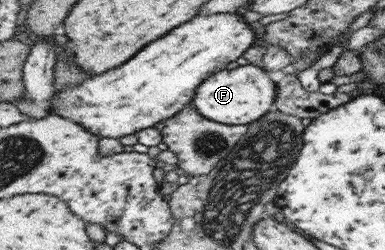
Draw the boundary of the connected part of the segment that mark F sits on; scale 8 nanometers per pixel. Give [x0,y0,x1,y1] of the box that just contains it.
[194,63,276,125]

